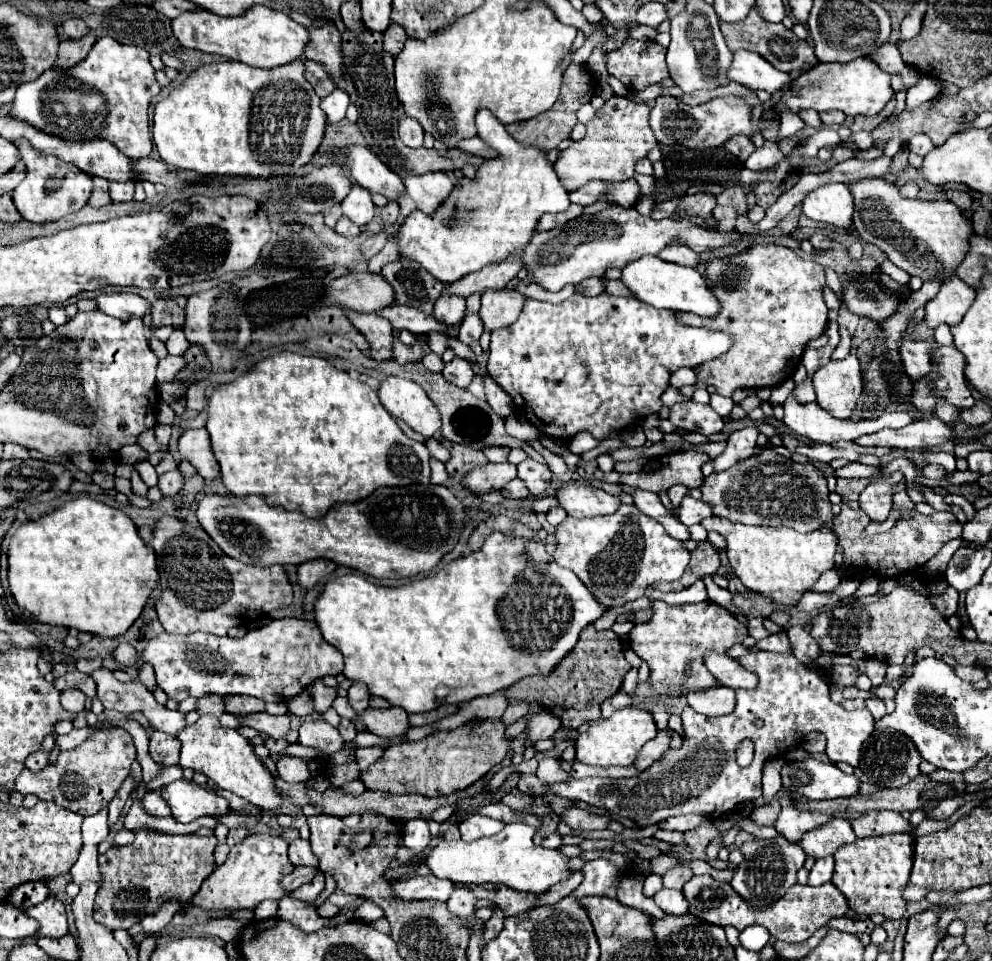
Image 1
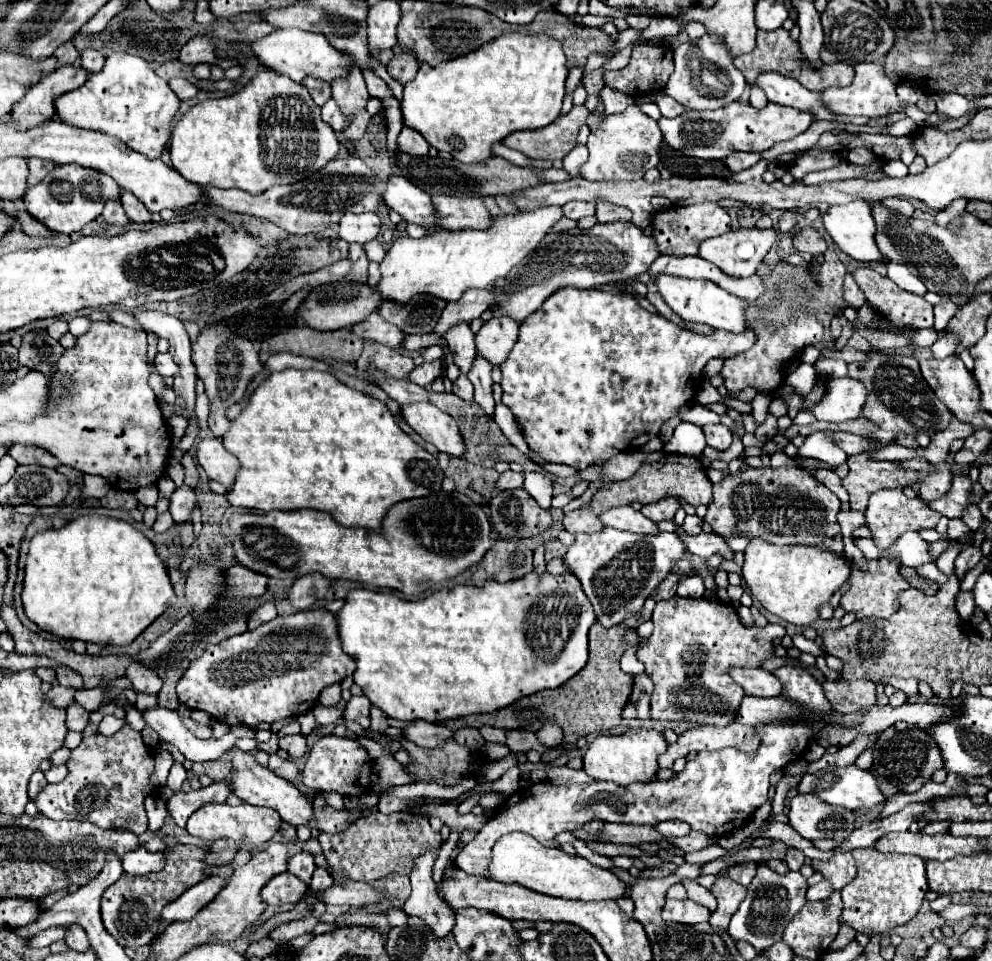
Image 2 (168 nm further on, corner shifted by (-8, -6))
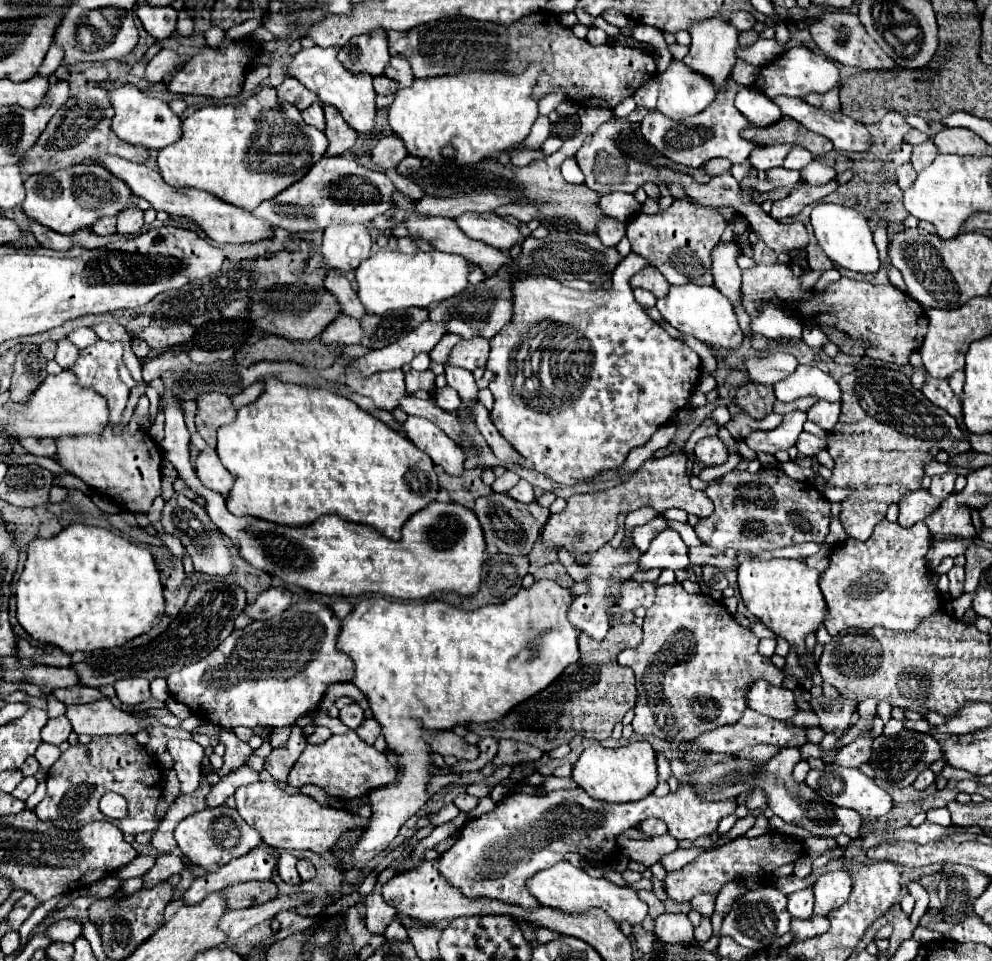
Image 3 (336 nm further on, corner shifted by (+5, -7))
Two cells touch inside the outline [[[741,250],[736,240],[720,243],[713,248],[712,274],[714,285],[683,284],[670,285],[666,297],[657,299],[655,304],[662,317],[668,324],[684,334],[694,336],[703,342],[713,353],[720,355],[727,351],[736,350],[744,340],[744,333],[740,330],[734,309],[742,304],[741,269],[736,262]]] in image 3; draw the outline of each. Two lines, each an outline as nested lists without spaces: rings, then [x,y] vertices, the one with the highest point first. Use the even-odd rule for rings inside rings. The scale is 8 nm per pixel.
[[[736,240],[720,243],[713,248],[712,274],[714,285],[726,296],[734,308],[742,304],[741,269],[736,262],[741,250]]]
[[[696,284],[670,285],[666,297],[657,299],[655,306],[668,324],[671,324],[681,333],[694,336],[708,348],[711,348],[716,355],[720,355],[720,350],[722,350],[721,354],[736,350],[744,340],[744,333],[740,330],[738,320],[736,320],[734,306],[715,286]]]

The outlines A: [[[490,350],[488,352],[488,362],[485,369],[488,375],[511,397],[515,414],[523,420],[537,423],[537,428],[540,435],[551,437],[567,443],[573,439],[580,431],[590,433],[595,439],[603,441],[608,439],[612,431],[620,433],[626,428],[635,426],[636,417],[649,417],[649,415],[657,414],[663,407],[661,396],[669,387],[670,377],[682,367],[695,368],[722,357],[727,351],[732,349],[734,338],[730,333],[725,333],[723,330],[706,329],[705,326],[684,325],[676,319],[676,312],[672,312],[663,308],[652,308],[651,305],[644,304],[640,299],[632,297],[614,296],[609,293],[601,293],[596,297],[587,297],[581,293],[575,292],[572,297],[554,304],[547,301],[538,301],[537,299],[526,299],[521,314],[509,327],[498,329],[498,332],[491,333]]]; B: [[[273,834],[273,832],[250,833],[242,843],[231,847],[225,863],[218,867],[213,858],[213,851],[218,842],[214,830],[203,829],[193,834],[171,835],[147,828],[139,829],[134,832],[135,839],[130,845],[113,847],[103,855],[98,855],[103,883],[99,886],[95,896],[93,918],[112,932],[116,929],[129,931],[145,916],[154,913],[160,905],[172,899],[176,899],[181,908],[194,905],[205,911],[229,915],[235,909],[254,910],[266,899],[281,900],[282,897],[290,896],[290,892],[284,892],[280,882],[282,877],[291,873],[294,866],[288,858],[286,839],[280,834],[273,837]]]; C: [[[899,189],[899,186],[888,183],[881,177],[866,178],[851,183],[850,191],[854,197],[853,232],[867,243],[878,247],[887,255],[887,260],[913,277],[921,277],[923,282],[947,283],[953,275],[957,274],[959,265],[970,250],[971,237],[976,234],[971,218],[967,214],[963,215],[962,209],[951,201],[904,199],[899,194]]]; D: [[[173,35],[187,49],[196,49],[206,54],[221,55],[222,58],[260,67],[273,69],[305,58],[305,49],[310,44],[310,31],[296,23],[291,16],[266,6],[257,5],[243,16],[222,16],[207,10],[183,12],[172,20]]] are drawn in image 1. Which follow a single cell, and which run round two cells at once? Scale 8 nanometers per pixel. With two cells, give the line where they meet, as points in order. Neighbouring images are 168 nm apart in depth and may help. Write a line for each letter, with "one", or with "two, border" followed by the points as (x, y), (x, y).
A: one
B: two, border (217, 866), (202, 881), (199, 888), (192, 895), (190, 904)
C: one
D: one

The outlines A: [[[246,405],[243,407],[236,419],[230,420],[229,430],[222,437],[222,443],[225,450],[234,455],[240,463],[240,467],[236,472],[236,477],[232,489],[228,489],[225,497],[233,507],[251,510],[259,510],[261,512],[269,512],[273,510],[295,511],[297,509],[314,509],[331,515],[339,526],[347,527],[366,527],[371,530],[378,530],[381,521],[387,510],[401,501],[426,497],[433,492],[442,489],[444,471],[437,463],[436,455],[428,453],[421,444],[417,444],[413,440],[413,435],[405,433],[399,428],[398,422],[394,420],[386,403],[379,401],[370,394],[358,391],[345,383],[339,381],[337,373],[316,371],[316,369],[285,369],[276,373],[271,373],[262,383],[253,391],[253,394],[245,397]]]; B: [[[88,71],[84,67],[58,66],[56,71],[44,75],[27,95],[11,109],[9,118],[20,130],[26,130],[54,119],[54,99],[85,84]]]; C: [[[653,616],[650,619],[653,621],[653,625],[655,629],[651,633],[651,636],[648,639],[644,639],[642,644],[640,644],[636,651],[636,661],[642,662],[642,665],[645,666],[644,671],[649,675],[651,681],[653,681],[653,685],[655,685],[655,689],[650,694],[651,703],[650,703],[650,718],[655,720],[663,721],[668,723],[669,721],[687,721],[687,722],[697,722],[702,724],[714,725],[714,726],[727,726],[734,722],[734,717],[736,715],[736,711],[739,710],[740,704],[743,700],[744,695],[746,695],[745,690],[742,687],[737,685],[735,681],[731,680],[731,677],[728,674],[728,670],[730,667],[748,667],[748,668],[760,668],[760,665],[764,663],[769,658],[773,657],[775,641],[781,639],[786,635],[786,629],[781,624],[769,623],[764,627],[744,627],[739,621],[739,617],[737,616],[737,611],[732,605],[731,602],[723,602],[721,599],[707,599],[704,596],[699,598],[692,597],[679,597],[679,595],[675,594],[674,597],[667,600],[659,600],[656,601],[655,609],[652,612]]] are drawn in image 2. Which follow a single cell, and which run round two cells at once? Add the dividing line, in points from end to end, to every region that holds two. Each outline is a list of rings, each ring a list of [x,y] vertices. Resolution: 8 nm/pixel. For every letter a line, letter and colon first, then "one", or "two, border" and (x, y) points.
A: one
B: one
C: one

